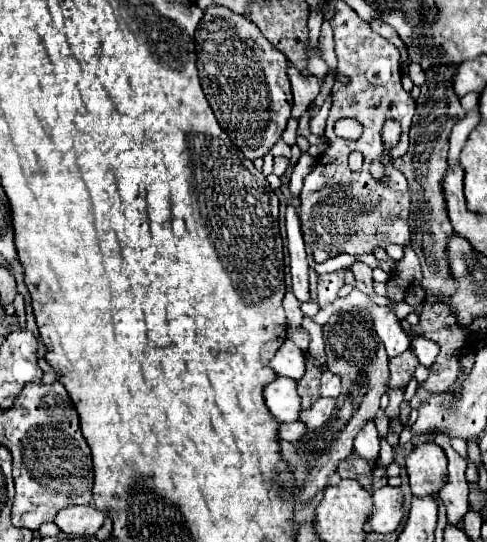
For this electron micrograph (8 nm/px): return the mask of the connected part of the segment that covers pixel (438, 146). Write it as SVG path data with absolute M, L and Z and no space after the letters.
M443 65L443 67L433 67L427 69L427 83L421 87L421 95L417 99L417 111L413 117L413 129L409 133L411 143L409 143L409 151L401 157L399 161L399 171L407 177L409 181L409 197L411 197L411 215L409 215L409 227L411 227L411 247L415 249L419 261L421 261L421 271L423 271L423 281L421 287L425 293L433 293L433 295L443 295L443 297L451 297L457 291L457 281L451 275L449 269L449 261L447 261L447 241L453 235L453 227L451 221L447 217L447 205L445 205L445 197L443 197L443 177L447 171L447 149L449 149L449 133L453 129L453 125L465 117L465 109L459 103L459 97L453 93L453 73L457 67L451 65Z

